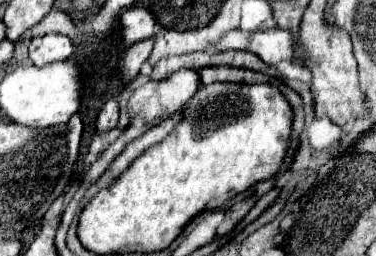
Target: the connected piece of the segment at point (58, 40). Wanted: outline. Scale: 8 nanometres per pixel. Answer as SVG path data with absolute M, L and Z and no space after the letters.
M49 33L43 37L33 37L29 43L29 59L37 67L53 61L67 61L69 55L73 55L73 43L67 35Z

